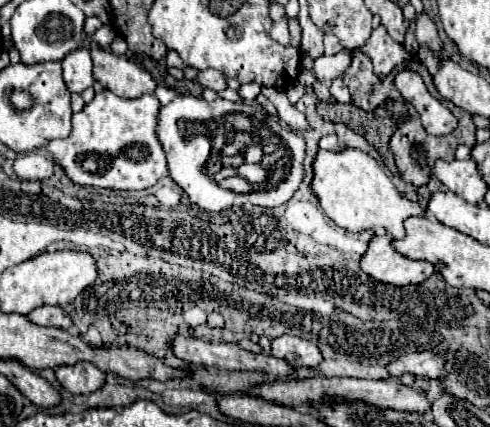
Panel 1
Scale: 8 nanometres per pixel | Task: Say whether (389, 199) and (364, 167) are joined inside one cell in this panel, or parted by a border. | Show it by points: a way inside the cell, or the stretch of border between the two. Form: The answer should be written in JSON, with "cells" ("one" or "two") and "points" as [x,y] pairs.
{"cells":"one","points":[[381,181]]}

